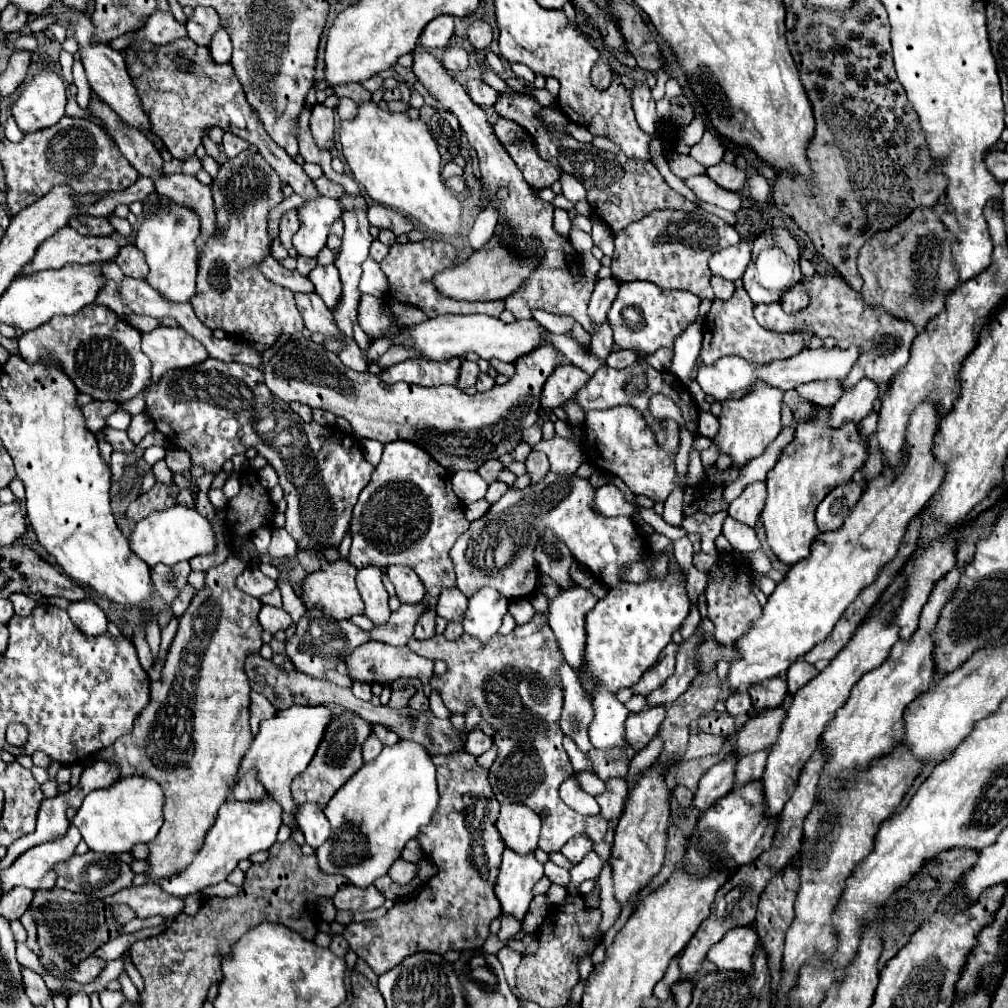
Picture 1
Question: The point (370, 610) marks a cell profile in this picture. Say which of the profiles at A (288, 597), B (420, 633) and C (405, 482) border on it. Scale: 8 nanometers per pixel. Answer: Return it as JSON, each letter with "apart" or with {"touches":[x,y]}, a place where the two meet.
{"A":"apart","B":"apart","C":{"touches":[371,565]}}

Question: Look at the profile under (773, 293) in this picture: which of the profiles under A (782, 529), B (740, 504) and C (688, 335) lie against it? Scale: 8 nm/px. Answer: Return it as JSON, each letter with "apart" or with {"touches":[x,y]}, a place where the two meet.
{"A":"apart","B":"apart","C":"apart"}

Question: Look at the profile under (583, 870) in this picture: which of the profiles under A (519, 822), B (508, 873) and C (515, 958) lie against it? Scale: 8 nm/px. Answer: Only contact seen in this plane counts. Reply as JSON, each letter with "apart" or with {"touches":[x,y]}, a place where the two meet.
{"A":"apart","B":"apart","C":"apart"}

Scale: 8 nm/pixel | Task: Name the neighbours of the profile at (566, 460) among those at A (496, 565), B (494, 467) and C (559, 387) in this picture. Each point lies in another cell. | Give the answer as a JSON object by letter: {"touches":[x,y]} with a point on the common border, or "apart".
{"A":{"touches":[561,472]},"B":"apart","C":"apart"}

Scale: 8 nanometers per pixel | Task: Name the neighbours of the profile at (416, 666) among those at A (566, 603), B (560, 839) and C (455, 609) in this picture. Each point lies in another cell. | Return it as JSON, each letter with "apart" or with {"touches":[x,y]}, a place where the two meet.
{"A":"apart","B":{"touches":[418,654]},"C":"apart"}

